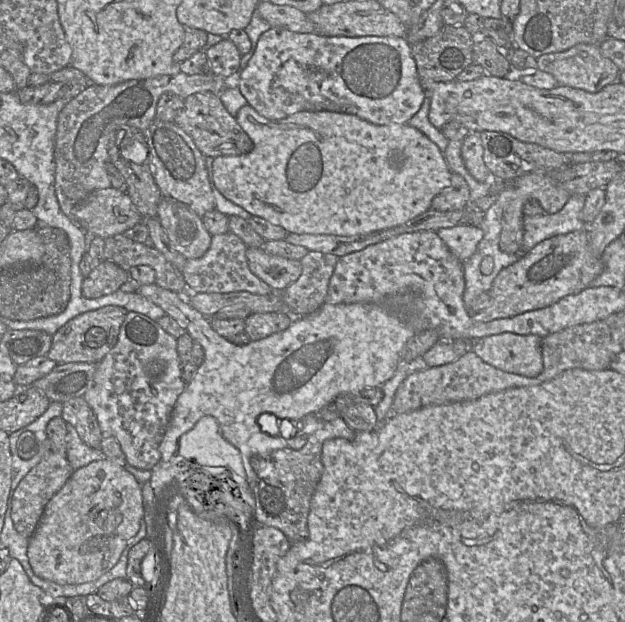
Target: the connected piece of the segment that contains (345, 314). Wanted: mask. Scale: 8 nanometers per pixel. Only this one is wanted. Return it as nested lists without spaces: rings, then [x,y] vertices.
[[[156,283],[138,286],[136,291],[175,319],[193,341],[202,346],[205,353],[203,363],[176,401],[159,445],[160,462],[167,463],[177,454],[180,437],[191,430],[199,419],[207,415],[213,416],[219,424],[222,436],[240,451],[251,492],[252,488],[255,488],[255,472],[250,463],[251,458],[268,458],[274,451],[289,447],[288,441],[280,434],[281,420],[299,421],[330,406],[342,395],[359,395],[367,388],[381,387],[395,373],[401,362],[402,349],[415,335],[406,313],[392,313],[373,303],[324,303],[314,313],[294,318],[286,330],[239,346],[216,333],[211,327],[210,319],[177,293]]]

